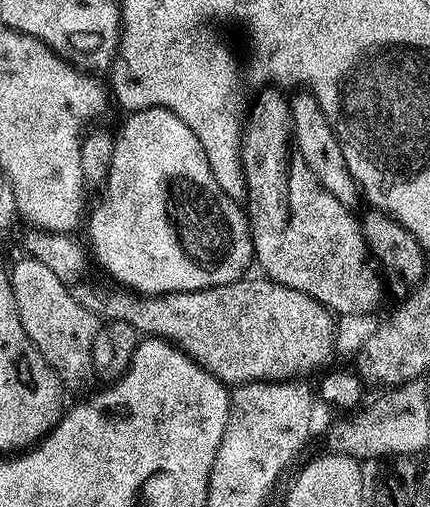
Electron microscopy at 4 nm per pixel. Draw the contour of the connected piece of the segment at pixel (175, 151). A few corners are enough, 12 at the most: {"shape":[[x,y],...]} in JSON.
{"shape":[[164,106],[115,131],[86,218],[141,296],[239,282],[241,203]]}

